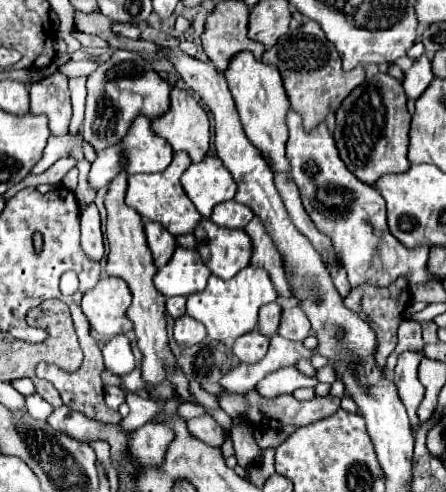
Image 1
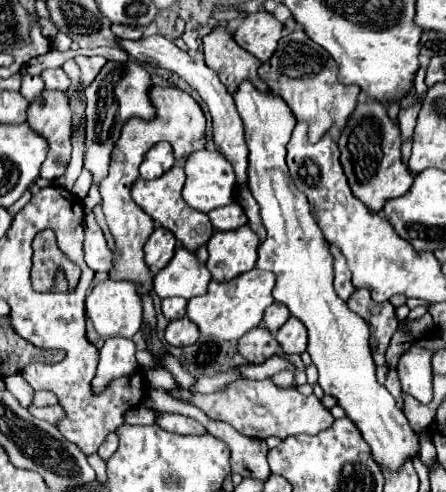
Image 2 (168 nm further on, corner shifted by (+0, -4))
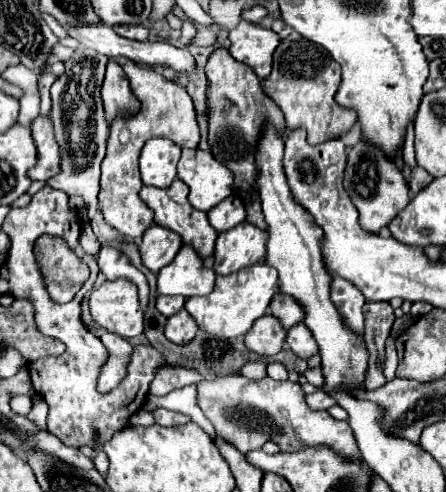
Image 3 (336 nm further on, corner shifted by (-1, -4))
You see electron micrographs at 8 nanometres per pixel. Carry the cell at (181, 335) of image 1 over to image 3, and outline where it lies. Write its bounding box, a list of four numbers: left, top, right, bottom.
[164,310,198,344]

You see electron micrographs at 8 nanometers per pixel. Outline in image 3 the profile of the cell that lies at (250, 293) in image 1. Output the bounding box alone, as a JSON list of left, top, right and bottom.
[184,262,278,338]

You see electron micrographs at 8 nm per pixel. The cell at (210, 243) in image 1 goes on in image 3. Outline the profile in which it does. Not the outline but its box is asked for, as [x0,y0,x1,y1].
[214,222,268,274]

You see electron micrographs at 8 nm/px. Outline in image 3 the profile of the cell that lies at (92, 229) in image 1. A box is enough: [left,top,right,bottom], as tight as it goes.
[98,246,148,310]

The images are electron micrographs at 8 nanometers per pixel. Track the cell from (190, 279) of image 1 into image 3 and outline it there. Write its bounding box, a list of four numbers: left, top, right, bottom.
[158,244,216,296]

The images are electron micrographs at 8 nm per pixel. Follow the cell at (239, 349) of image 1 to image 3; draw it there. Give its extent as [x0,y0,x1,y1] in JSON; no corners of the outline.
[244,314,286,356]

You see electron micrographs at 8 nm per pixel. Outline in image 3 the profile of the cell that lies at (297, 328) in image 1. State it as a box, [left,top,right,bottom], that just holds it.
[286,324,318,360]

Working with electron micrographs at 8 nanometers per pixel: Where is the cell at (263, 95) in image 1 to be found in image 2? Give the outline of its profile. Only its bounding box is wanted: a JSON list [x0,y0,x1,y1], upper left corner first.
[233,82,419,468]

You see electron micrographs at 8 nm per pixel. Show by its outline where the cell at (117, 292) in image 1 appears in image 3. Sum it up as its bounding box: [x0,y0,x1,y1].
[90,280,144,338]

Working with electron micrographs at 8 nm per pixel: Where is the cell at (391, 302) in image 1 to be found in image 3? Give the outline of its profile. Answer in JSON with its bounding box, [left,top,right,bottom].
[364,302,394,390]

